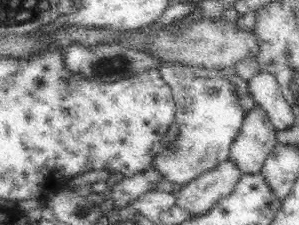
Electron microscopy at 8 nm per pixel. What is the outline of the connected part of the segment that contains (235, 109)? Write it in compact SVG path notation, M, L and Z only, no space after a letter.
M166 62L159 71L160 77L173 91L176 104L174 121L179 127L179 136L176 148L167 149L164 145L152 167L162 173L164 180L183 184L184 187L229 159L231 146L242 128L246 114L235 83L227 79L225 69L207 69L183 65L181 62Z

